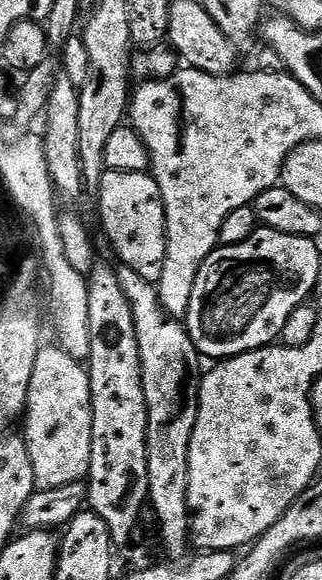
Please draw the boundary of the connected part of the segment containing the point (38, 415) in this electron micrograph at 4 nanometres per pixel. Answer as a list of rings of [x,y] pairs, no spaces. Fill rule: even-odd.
[[[58,345],[40,346],[27,394],[25,438],[33,461],[35,485],[48,491],[87,478],[91,452],[91,390],[86,366]]]

